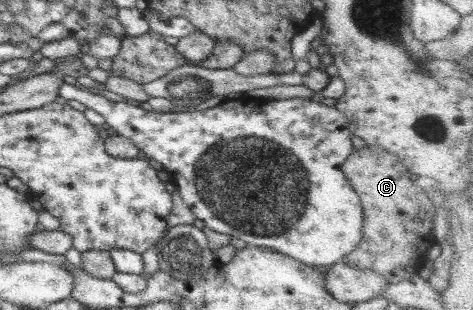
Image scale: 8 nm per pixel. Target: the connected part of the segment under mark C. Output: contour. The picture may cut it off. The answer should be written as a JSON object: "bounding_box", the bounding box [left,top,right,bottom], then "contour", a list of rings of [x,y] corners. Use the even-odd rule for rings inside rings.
{"bounding_box":[341,144,435,284],"contour":[[[365,144],[353,150],[341,164],[341,169],[364,208],[362,240],[354,252],[346,254],[342,263],[358,270],[370,270],[389,284],[417,274],[435,240],[432,234],[434,210],[430,194],[414,186],[414,178],[400,164],[399,158],[378,145]]]}

